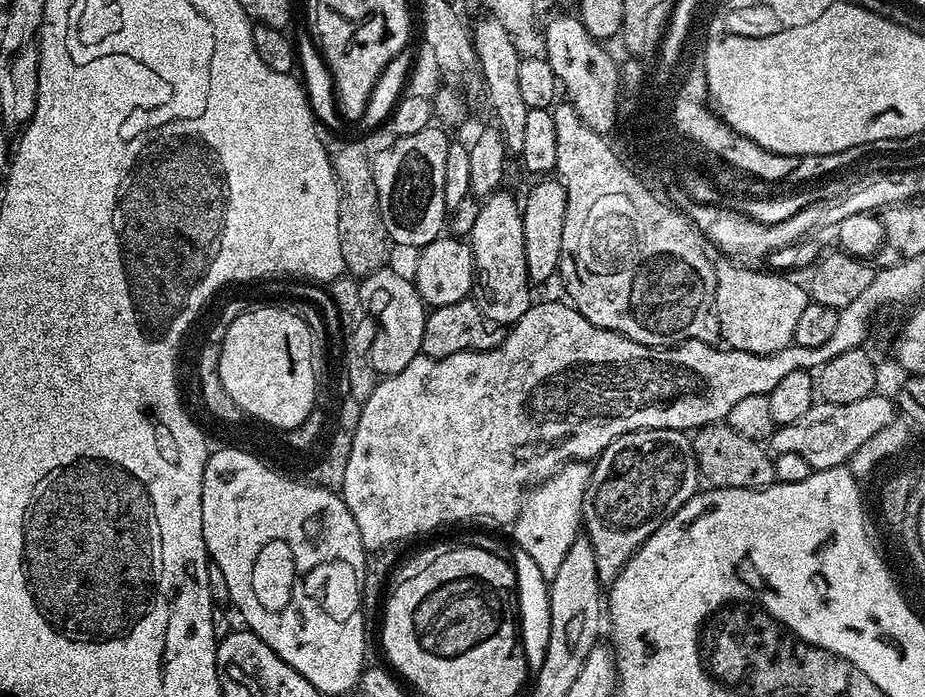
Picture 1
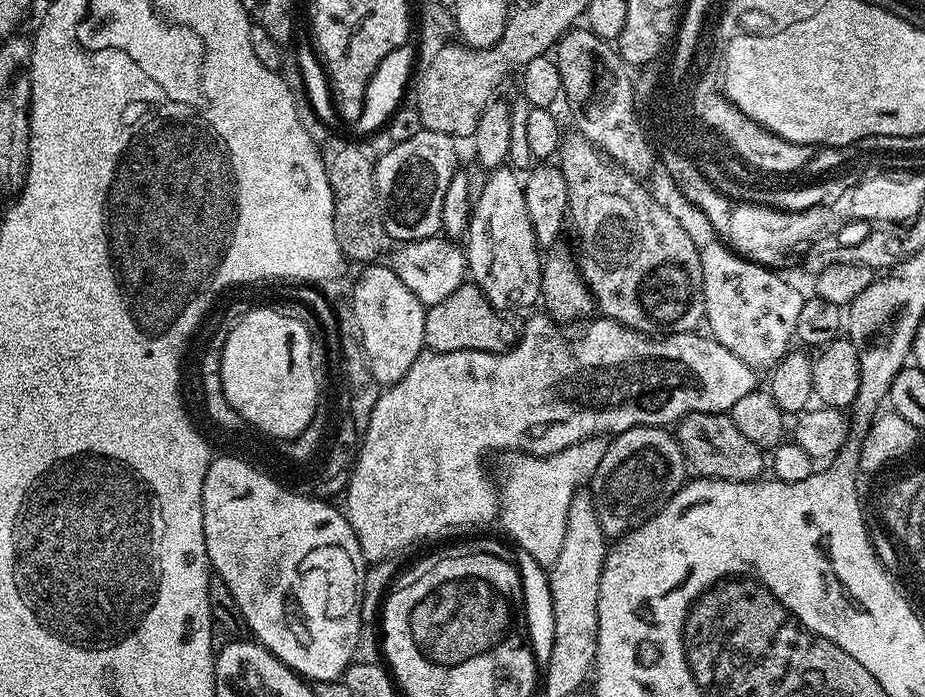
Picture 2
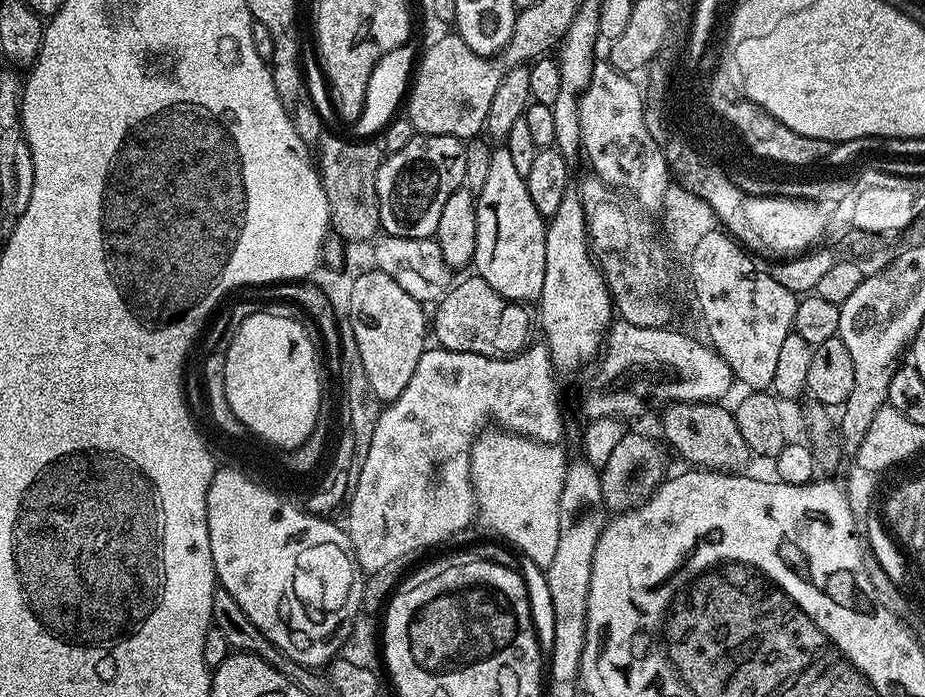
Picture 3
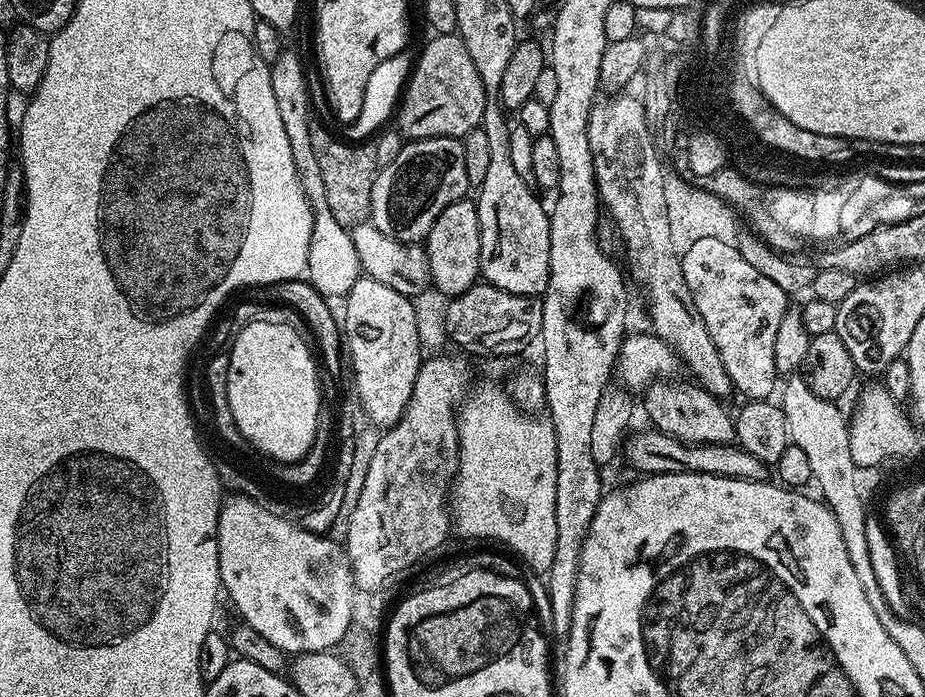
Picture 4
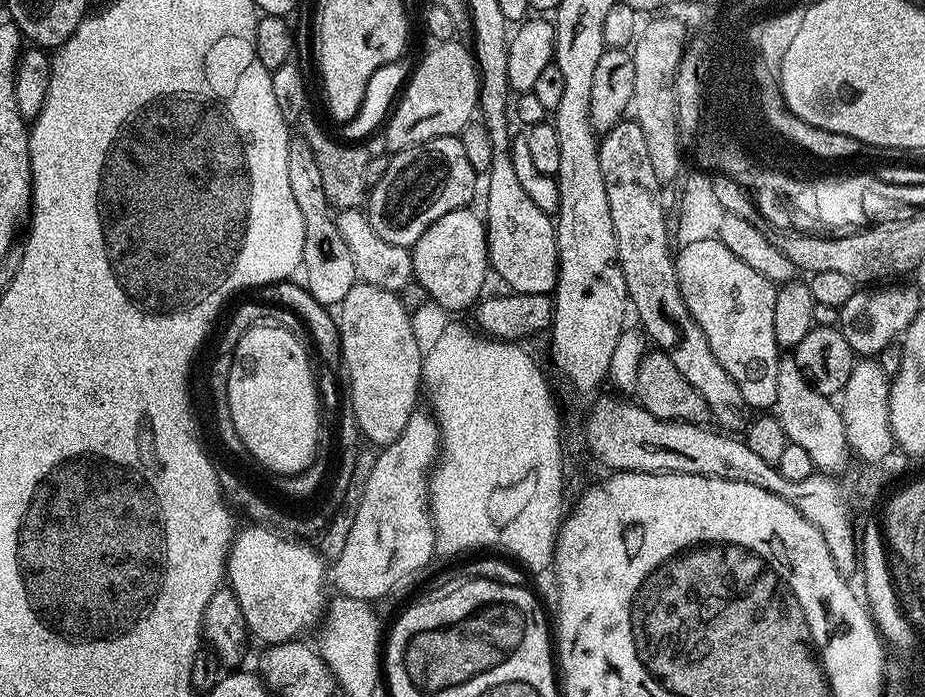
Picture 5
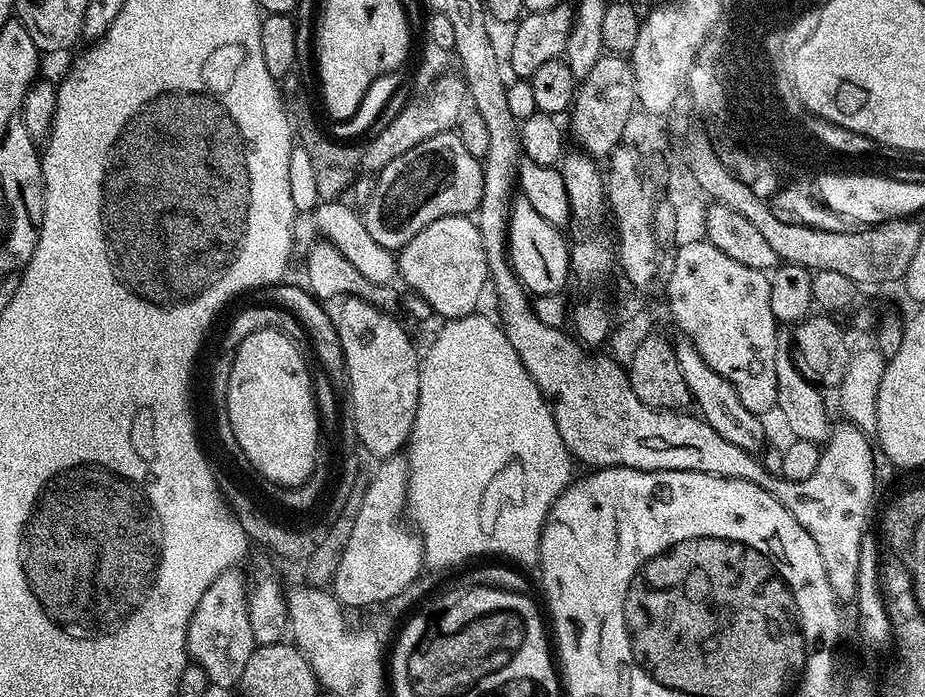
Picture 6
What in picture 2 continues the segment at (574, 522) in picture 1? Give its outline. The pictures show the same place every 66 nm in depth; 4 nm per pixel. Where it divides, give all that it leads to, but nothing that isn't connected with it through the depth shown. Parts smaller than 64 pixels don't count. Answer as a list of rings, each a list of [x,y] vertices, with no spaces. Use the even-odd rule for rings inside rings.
[[[591,436],[549,456],[516,454],[509,459],[512,461],[504,472],[504,485],[501,483],[498,488],[498,524],[508,531],[508,536],[516,543],[517,549],[526,551],[543,566],[551,566],[556,561],[559,552],[562,551],[562,538],[566,538],[566,513],[570,511],[570,502],[577,490],[591,481],[592,475],[598,470],[598,462],[602,462],[607,449],[608,440],[604,436]]]

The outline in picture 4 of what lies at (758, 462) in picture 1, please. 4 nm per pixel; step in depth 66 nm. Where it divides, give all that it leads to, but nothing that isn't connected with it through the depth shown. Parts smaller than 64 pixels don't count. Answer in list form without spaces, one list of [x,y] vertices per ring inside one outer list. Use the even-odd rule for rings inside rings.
[[[653,382],[642,393],[644,412],[655,431],[678,438],[683,444],[731,444],[736,440],[733,413],[728,413],[717,397],[694,382],[672,383],[676,382]]]

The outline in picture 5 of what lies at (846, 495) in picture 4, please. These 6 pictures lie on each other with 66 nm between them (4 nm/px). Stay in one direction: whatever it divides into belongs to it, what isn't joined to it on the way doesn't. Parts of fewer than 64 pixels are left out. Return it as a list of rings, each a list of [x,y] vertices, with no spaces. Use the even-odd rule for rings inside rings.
[[[792,356],[781,357],[775,386],[777,397],[773,404],[774,415],[783,428],[785,439],[805,448],[815,469],[824,474],[839,475],[838,472],[846,466],[845,456],[848,455],[845,426],[839,407],[812,386]]]

